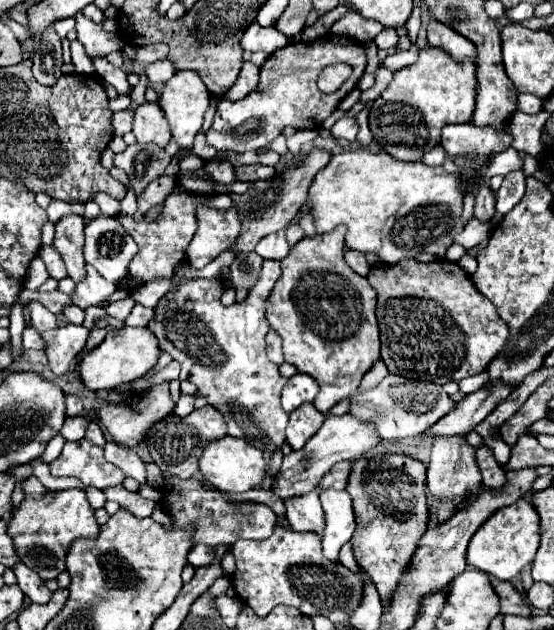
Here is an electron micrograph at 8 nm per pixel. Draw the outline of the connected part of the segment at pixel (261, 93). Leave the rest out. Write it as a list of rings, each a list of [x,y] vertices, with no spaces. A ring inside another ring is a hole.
[[[332,35],[320,37],[312,43],[292,43],[284,49],[278,49],[270,55],[270,59],[260,69],[258,89],[240,101],[222,99],[218,103],[218,111],[212,127],[204,133],[206,143],[216,151],[256,151],[266,147],[272,139],[276,139],[286,125],[296,129],[320,129],[324,119],[338,107],[338,103],[358,85],[366,69],[366,53],[364,47],[348,37]],[[334,63],[348,63],[352,67],[352,75],[336,93],[322,93],[316,87],[316,79],[320,71]]]

